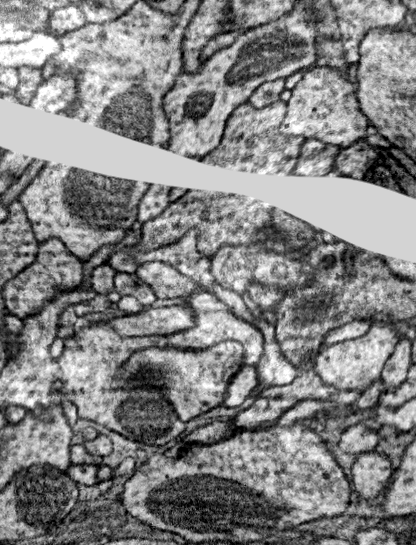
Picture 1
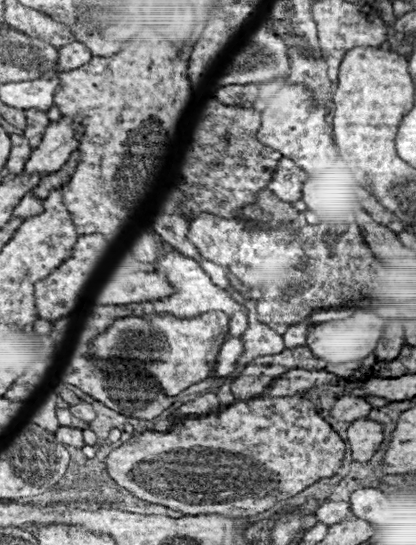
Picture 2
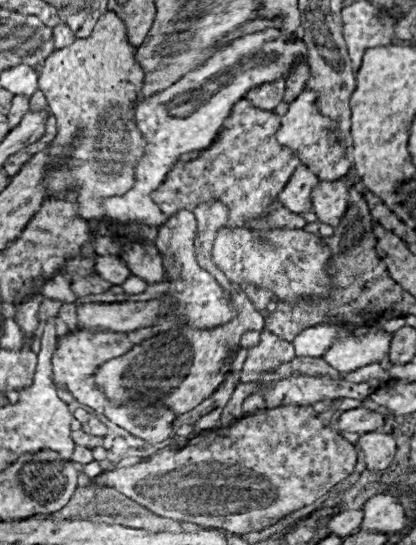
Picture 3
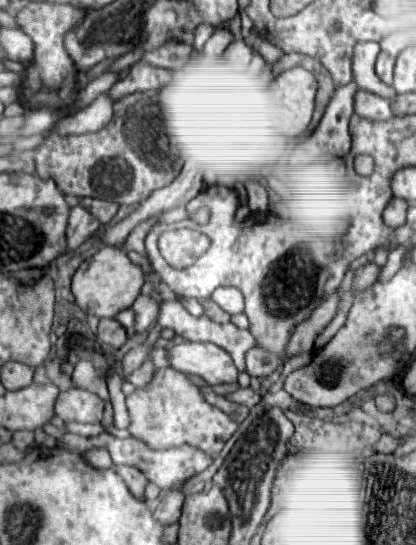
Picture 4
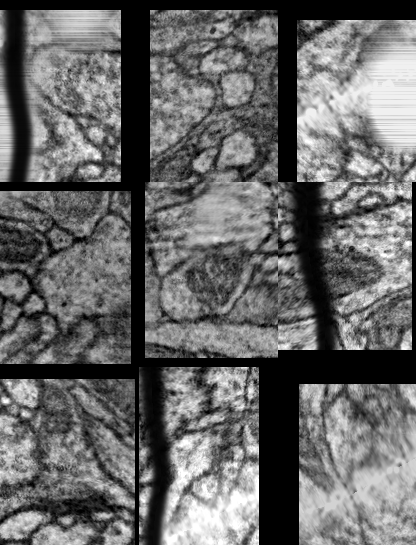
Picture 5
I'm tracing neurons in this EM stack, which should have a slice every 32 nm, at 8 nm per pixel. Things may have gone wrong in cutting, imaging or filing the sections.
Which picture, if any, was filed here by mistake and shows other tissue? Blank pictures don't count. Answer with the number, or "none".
4

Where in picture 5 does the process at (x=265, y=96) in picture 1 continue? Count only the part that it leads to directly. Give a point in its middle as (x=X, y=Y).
(x=208, y=487)

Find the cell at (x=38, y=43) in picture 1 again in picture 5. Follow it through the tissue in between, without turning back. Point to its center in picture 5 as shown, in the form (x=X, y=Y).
(x=13, y=285)

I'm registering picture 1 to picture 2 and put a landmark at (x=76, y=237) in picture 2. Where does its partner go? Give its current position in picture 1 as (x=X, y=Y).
(x=36, y=241)

